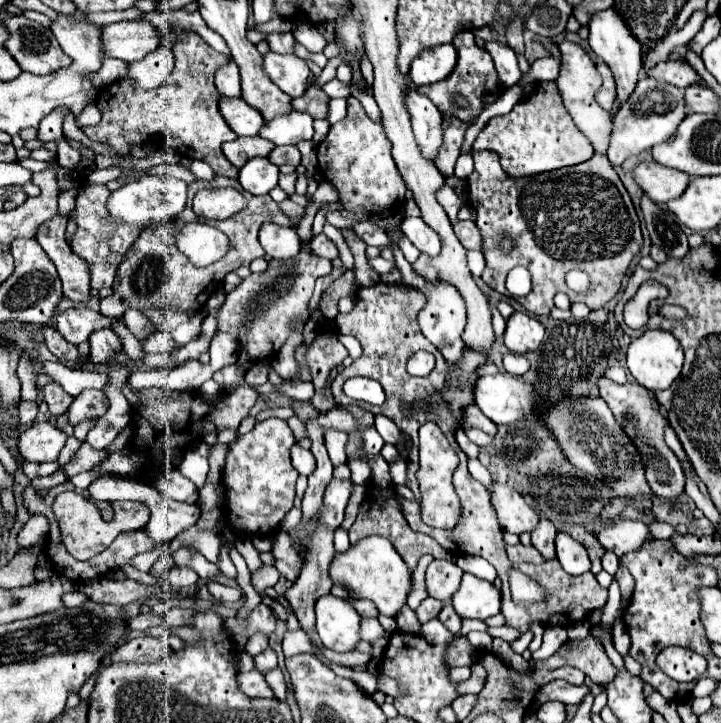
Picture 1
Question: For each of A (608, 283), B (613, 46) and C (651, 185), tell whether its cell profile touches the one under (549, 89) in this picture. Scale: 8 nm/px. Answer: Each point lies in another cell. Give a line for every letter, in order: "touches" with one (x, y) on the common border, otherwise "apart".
A: touches (528, 175)
B: apart
C: apart

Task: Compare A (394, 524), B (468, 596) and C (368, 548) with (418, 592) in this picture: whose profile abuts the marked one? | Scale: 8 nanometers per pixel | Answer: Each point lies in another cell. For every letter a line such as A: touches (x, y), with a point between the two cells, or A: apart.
A: touches (421, 557)
B: apart
C: touches (411, 587)

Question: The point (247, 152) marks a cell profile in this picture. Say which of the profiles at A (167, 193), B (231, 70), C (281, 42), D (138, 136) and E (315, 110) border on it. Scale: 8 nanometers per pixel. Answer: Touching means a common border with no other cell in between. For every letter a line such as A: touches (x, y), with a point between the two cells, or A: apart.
A: apart
B: apart
C: apart
D: touches (226, 156)
E: apart

